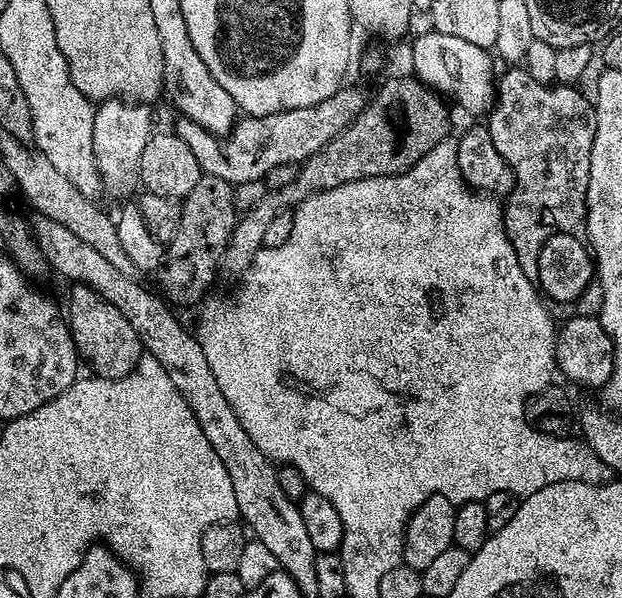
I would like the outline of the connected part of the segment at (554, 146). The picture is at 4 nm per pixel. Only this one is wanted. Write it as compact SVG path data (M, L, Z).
M509 67L505 78L497 81L497 100L487 114L487 124L491 139L499 150L499 155L507 159L513 168L513 191L507 200L517 205L517 197L525 201L529 193L541 193L541 189L557 189L557 205L565 201L581 201L581 189L587 189L591 171L591 147L595 143L595 123L597 110L572 84L552 83L544 85L533 79L524 67Z

